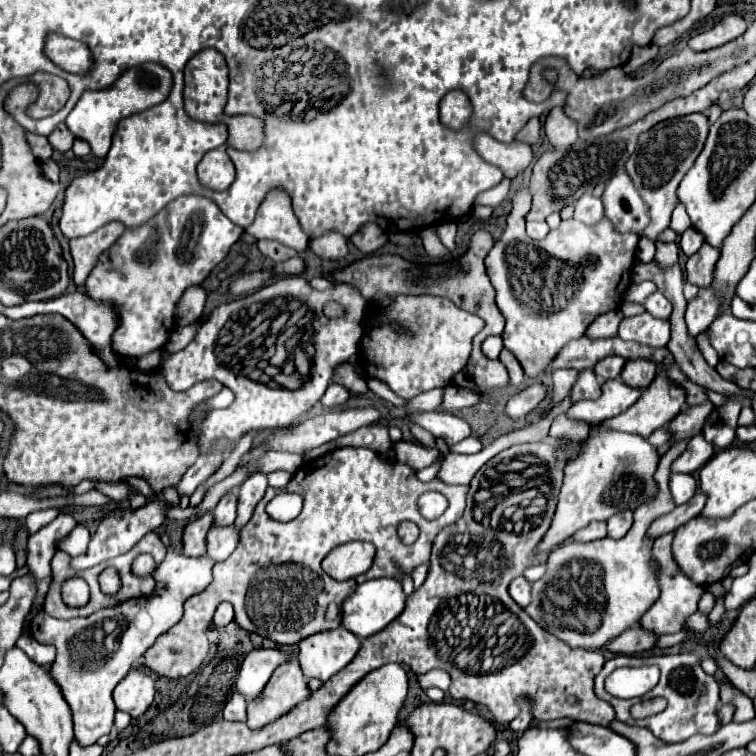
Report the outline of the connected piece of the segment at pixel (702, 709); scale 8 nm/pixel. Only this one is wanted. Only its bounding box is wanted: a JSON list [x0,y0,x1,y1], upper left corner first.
[594,652,722,742]

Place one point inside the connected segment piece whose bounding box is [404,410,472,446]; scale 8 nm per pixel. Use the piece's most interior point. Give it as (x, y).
(443, 425)

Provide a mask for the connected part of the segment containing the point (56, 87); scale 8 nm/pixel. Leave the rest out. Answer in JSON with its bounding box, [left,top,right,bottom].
[26,72,70,116]

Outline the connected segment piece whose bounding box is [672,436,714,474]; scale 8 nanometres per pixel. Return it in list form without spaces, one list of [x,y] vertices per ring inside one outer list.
[[[694,436],[688,442],[688,448],[680,454],[680,458],[672,464],[672,472],[686,472],[692,474],[694,470],[702,468],[706,464],[706,460],[710,460],[710,456],[714,454],[714,446],[710,442],[706,442],[702,436]]]

